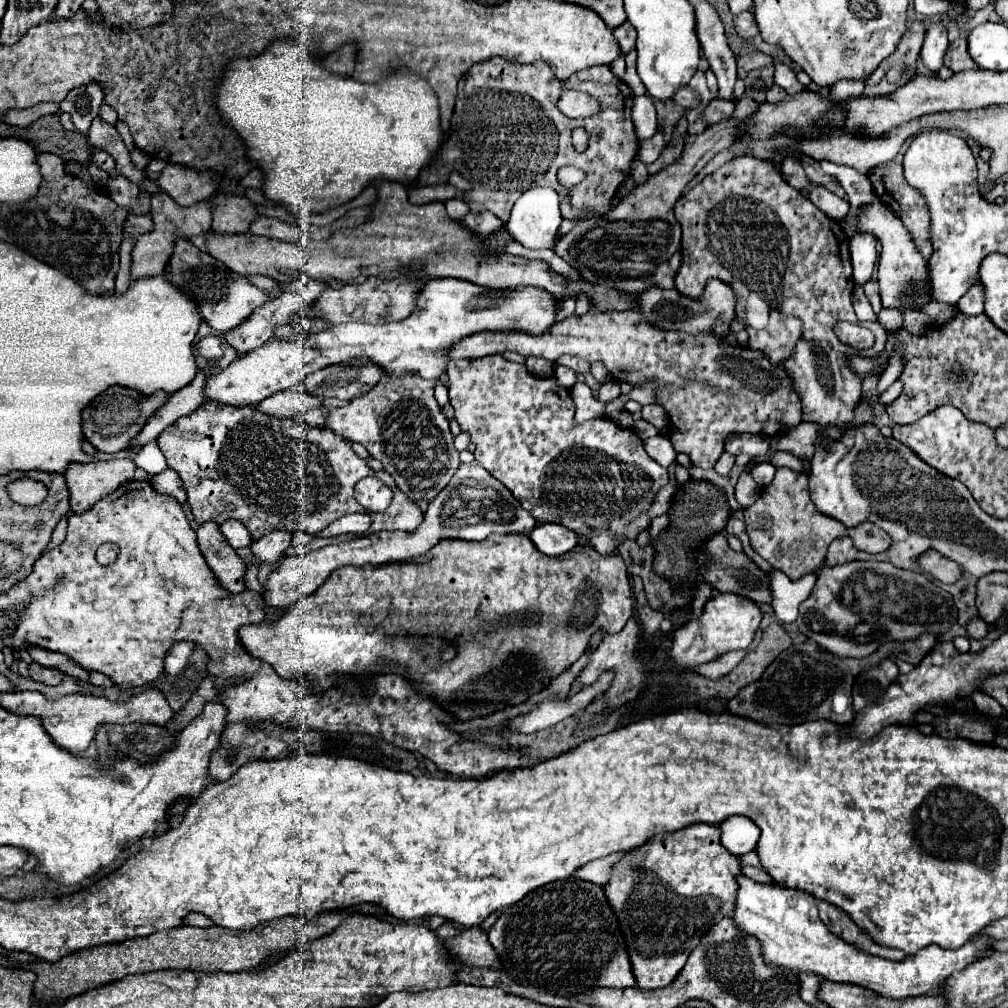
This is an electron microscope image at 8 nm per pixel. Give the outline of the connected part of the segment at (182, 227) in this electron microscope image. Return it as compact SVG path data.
M155 193L151 197L151 219L153 229L141 235L133 247L133 263L131 263L131 281L149 275L161 275L173 255L173 247L177 239L189 239L193 235L211 231L211 203L201 201L191 207L179 207L167 193Z

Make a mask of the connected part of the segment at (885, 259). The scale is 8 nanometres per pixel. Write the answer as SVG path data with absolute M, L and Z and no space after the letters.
M879 199L873 203L861 205L855 211L855 223L859 233L871 233L881 243L881 255L879 255L879 291L881 291L881 303L883 307L891 309L903 309L903 325L901 329L909 331L911 335L923 335L931 329L931 317L923 313L919 307L931 301L931 281L929 281L929 261L919 253L915 247L915 241L903 221Z

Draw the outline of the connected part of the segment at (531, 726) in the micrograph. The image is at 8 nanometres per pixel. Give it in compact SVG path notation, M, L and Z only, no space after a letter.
M603 673L595 685L581 689L579 693L575 693L573 697L569 697L565 701L559 701L557 697L553 697L553 699L541 703L539 709L531 711L529 715L517 717L511 723L511 729L519 729L521 733L533 733L537 729L553 727L561 719L567 719L567 717L573 717L573 715L581 713L587 703L591 703L593 699L601 697L601 693L611 683L611 677L613 677L613 673Z

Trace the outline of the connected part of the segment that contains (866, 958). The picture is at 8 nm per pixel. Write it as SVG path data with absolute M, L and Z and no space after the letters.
M737 875L737 883L739 883L739 891L731 915L733 925L741 933L747 933L761 943L761 955L769 967L811 971L823 979L837 981L837 983L853 983L871 989L875 993L881 993L883 997L903 999L903 997L915 997L915 995L939 991L943 981L951 973L965 969L965 965L975 961L977 953L991 949L989 939L971 939L967 941L967 945L955 951L939 949L937 945L931 945L911 957L905 957L899 963L887 961L881 957L867 955L855 945L849 945L839 937L835 937L821 923L817 901L813 895L799 889L757 883L745 875Z

